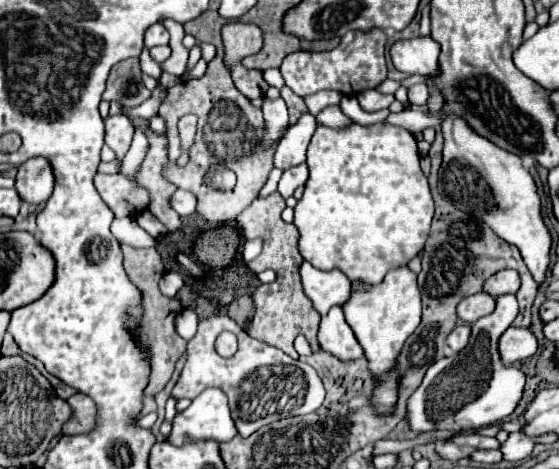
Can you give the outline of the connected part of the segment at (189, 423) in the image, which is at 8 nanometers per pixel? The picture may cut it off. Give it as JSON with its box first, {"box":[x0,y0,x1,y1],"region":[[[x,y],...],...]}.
{"box":[168,388,238,442],"region":[[[208,388],[204,390],[200,396],[196,396],[190,404],[190,408],[186,408],[184,412],[176,414],[174,418],[174,428],[172,434],[168,436],[170,442],[188,442],[188,436],[192,440],[204,440],[204,438],[216,438],[218,442],[228,442],[238,434],[236,424],[230,416],[230,408],[228,408],[228,396],[218,390],[218,388]]]}

